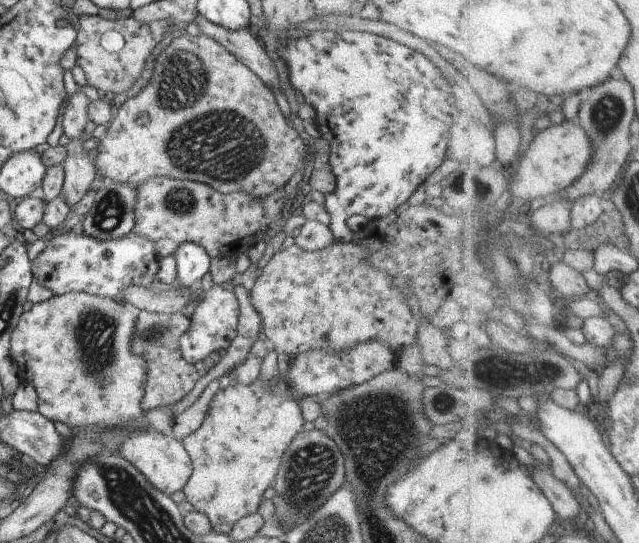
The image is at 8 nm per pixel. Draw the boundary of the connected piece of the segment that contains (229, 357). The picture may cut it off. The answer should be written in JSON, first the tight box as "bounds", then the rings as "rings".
{"bounds":[171,335,253,416],"rings":[[[235,335],[235,338],[230,341],[229,346],[225,349],[225,354],[221,357],[219,362],[216,362],[205,376],[202,376],[195,382],[195,386],[183,396],[178,402],[171,405],[173,416],[184,410],[199,394],[204,387],[211,381],[218,379],[228,370],[240,364],[245,358],[252,345],[253,340],[245,338],[245,336]]]}

